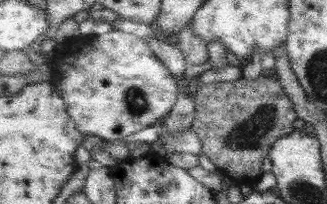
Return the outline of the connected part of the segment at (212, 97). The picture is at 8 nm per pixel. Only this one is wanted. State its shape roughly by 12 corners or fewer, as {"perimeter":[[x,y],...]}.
{"perimeter":[[276,67],[200,84],[191,129],[213,165],[253,186],[296,130]]}

